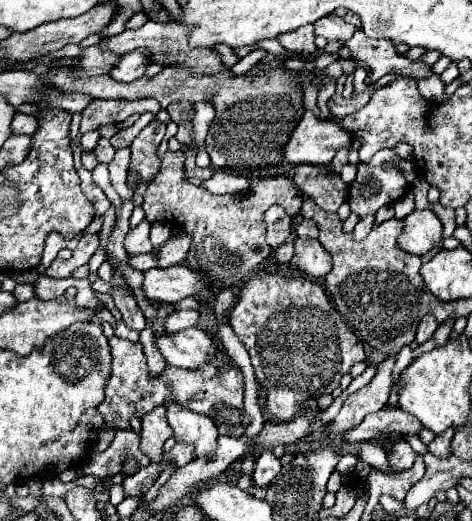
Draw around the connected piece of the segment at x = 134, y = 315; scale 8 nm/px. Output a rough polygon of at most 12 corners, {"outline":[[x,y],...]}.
{"outline":[[113,289],[113,301],[127,327],[141,331],[145,317],[133,295]]}

